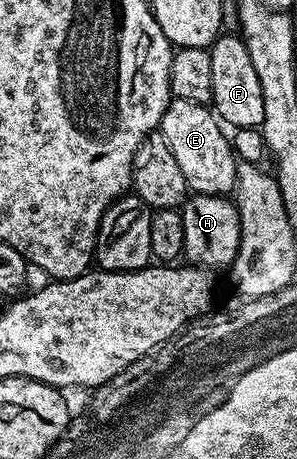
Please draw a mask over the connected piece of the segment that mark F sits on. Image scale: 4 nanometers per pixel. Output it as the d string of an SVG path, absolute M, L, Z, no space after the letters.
M220 34L218 40L211 45L209 55L213 86L211 105L216 116L233 129L260 128L265 117L264 96L261 81L253 68L253 61L249 58L246 42L238 34Z

